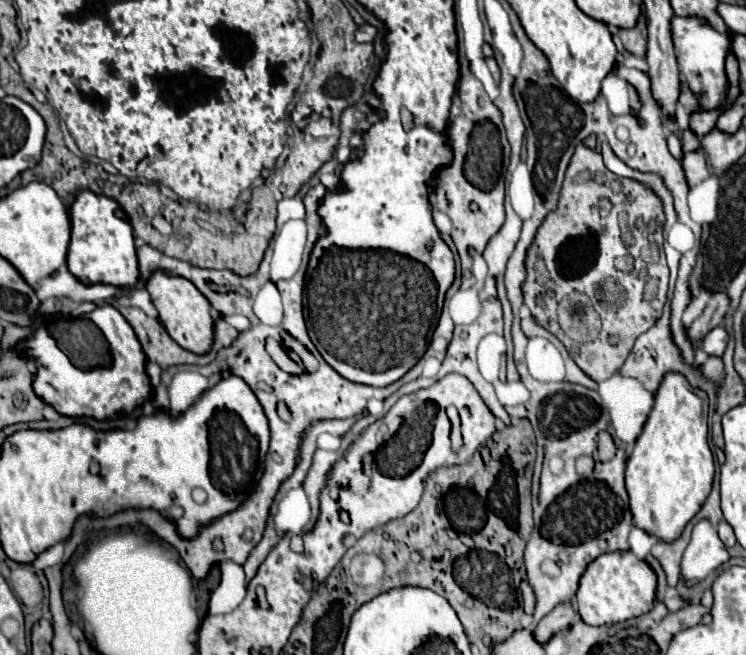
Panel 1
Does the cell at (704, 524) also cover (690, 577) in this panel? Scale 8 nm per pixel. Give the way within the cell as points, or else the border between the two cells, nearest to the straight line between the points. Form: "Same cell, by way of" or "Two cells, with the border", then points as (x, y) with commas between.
Same cell, by way of (703, 551)

